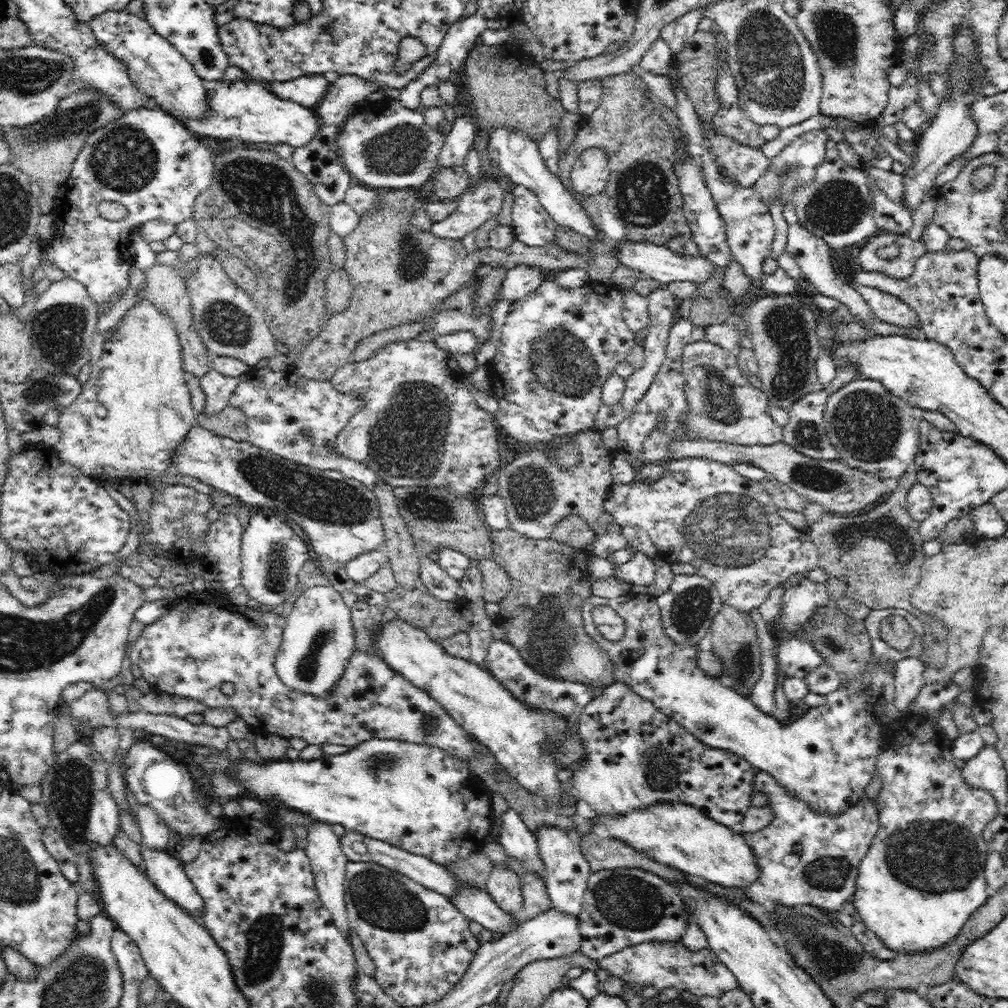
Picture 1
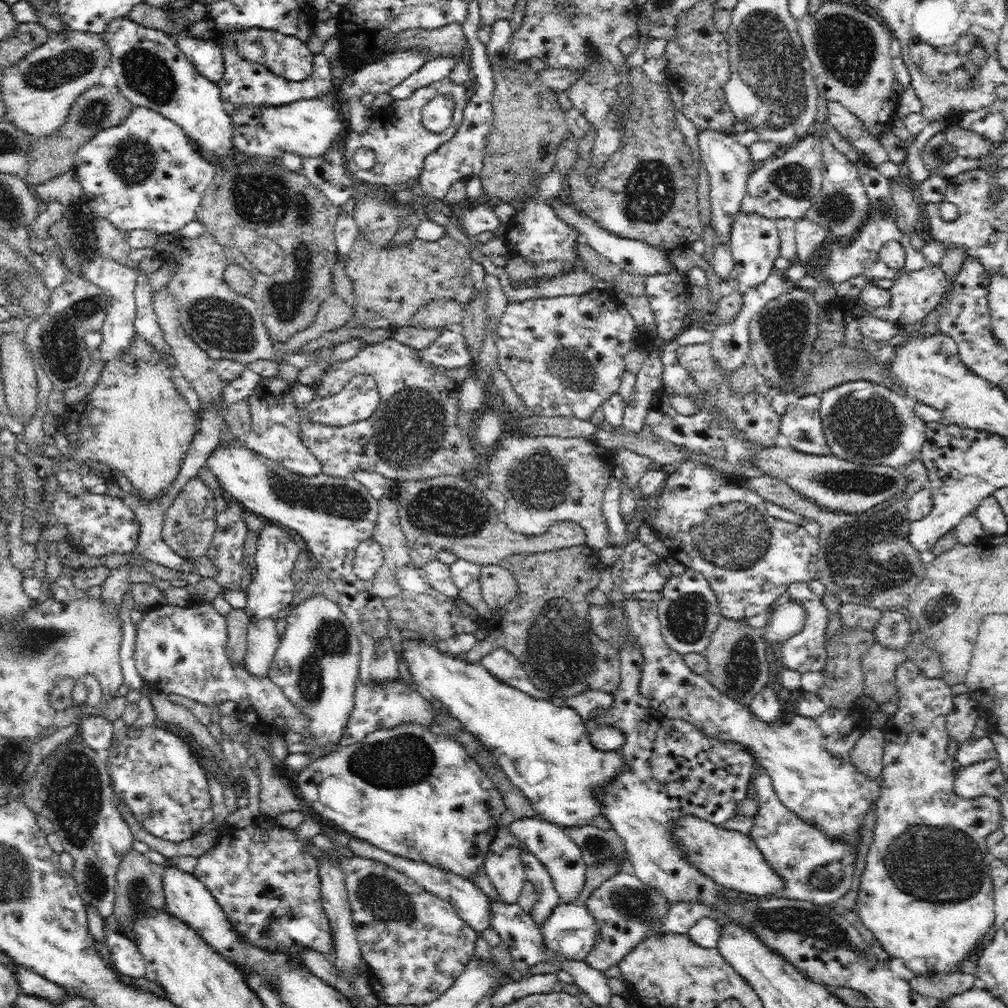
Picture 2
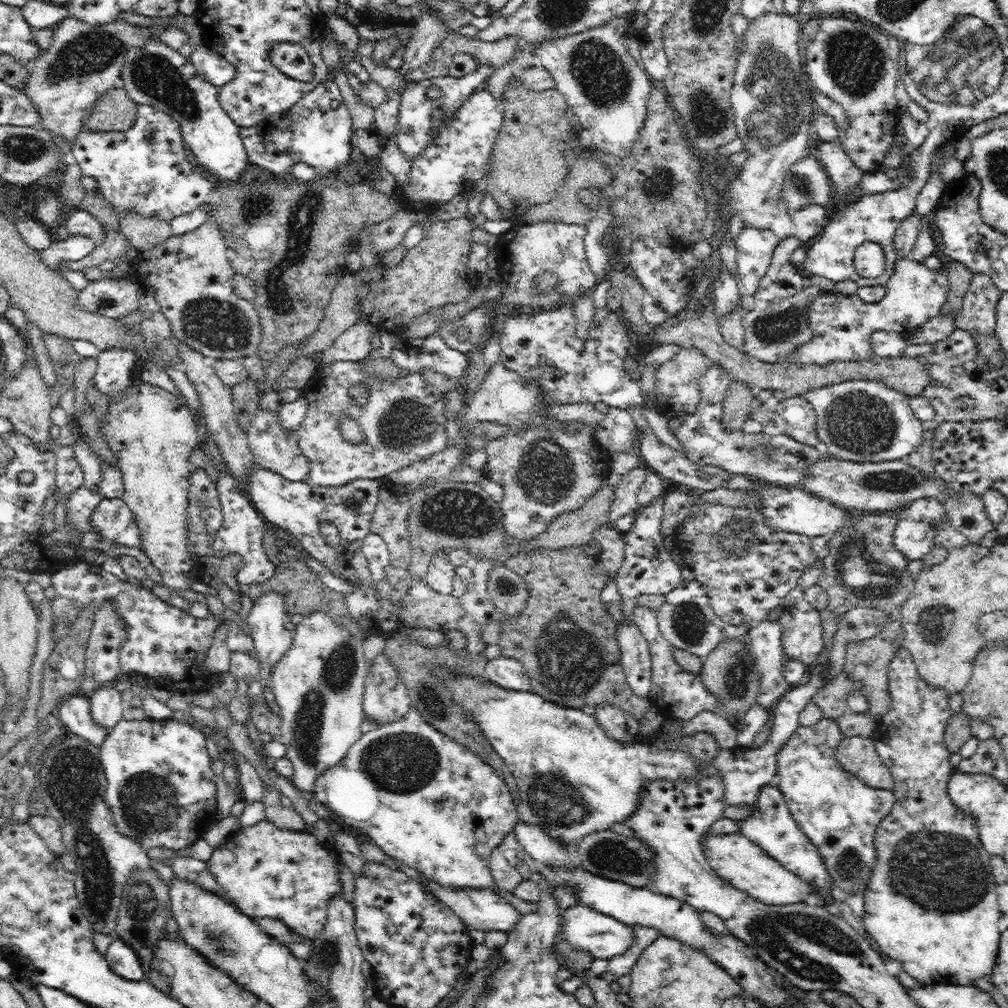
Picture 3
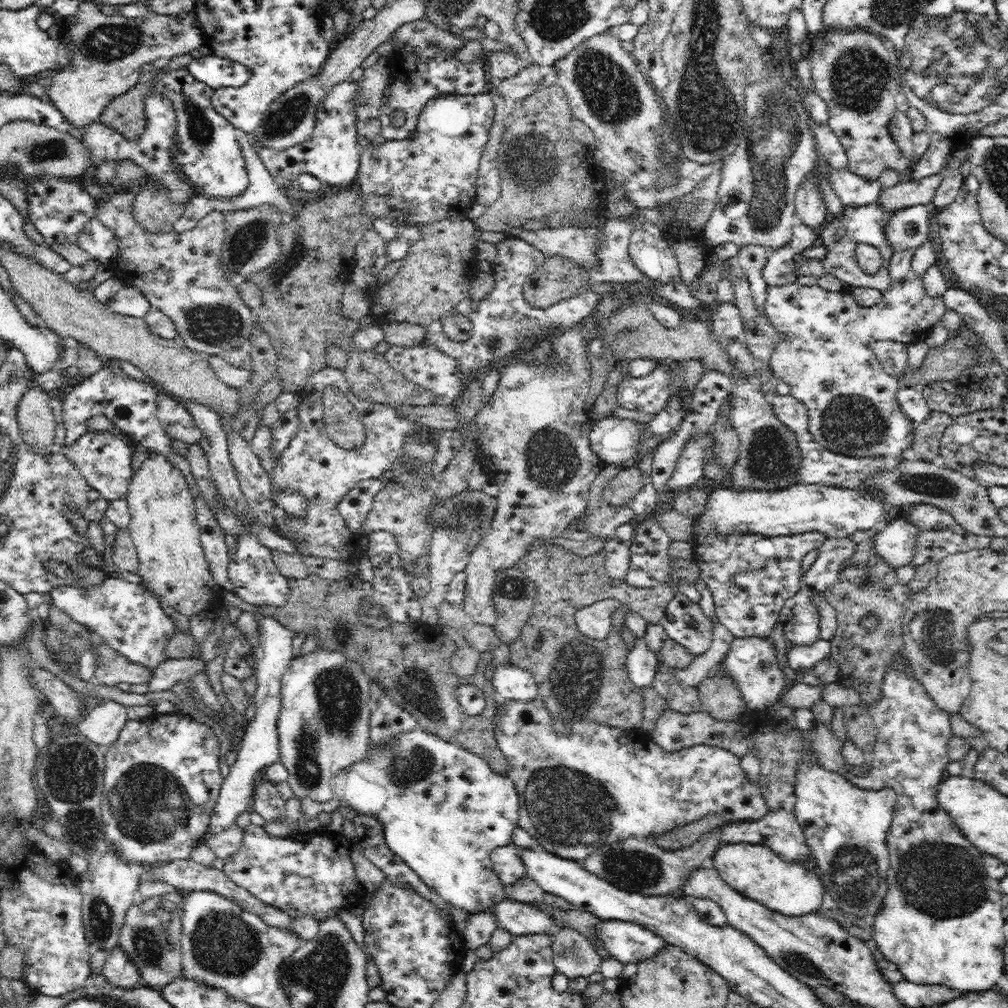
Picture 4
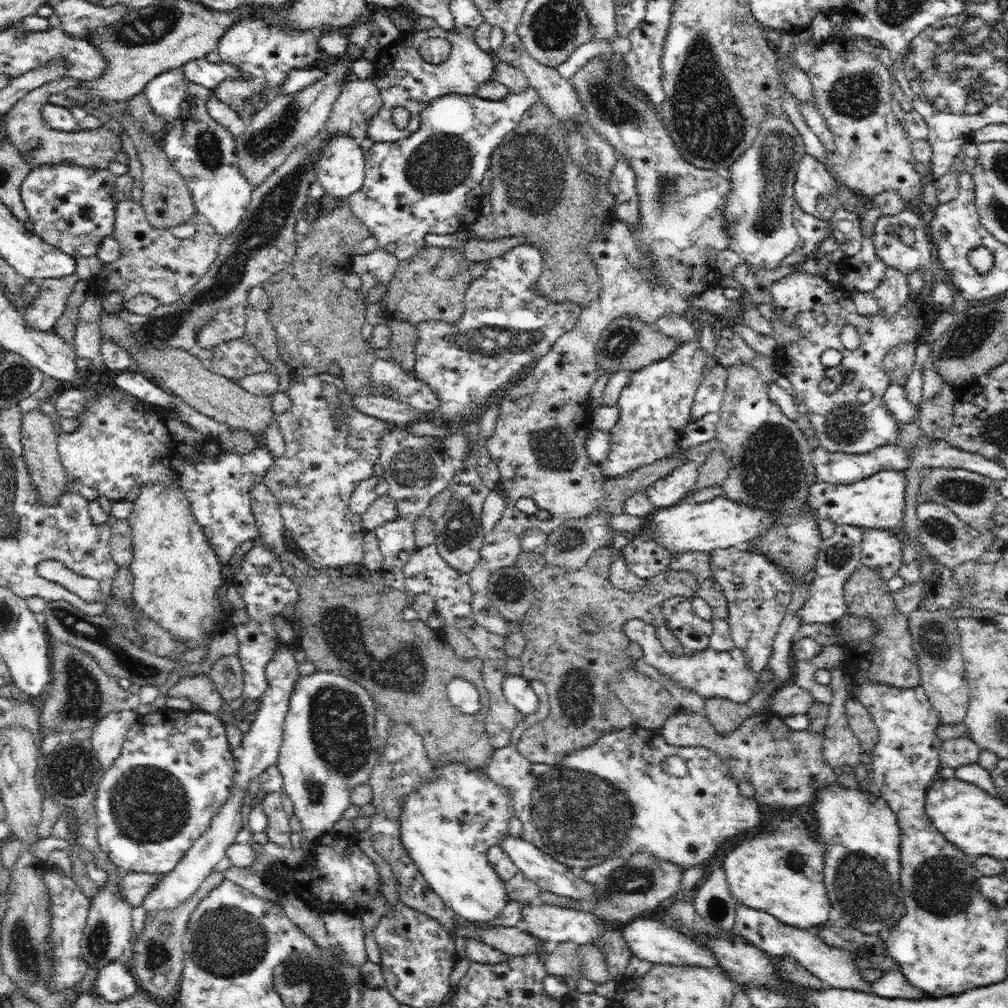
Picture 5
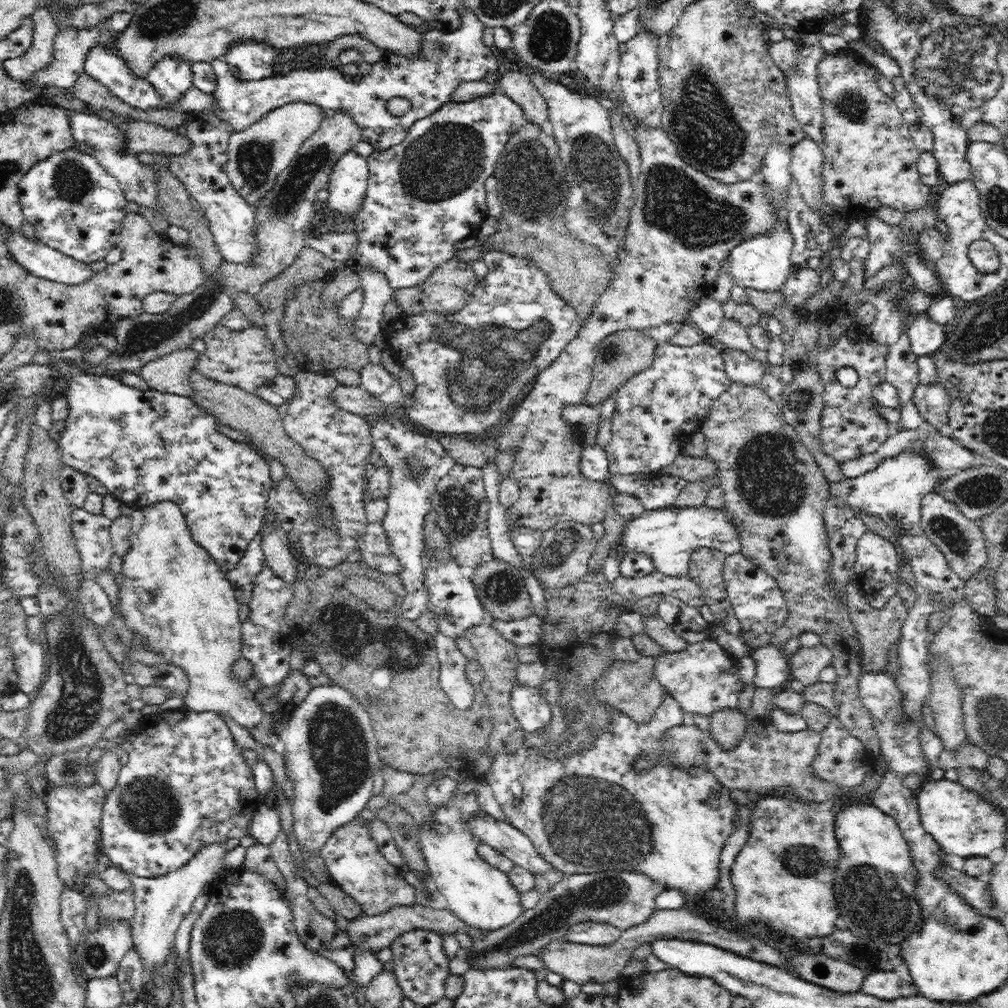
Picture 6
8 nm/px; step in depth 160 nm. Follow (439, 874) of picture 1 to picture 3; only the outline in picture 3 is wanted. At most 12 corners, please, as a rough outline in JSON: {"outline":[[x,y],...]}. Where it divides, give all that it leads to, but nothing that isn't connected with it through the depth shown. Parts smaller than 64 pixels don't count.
{"outline":[[421,874],[469,929],[511,932],[515,906],[490,889],[452,889]]}

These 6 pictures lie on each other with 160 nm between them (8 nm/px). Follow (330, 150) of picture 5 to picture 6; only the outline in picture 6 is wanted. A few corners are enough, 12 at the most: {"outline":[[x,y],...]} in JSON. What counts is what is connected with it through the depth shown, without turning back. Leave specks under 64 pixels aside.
{"outline":[[367,157],[338,158],[327,186],[332,215],[353,218],[364,202]]}

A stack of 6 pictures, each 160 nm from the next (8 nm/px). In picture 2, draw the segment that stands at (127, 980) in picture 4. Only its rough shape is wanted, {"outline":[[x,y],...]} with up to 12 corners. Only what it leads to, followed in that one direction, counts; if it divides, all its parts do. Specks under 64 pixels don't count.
{"outline":[[106,933],[105,944],[118,972],[145,976],[145,960],[134,939]]}

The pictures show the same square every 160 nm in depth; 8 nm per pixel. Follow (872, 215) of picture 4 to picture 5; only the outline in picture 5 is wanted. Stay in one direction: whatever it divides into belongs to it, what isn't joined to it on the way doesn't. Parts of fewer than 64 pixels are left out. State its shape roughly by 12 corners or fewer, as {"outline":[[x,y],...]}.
{"outline":[[864,234],[858,254],[837,263],[858,291],[871,293],[887,264]]}

